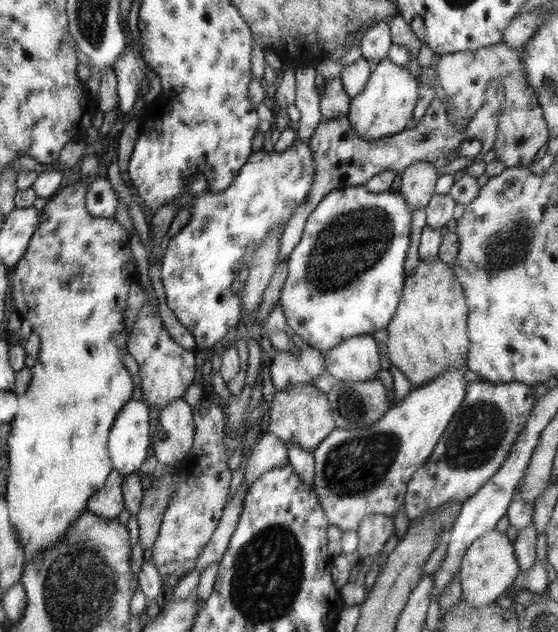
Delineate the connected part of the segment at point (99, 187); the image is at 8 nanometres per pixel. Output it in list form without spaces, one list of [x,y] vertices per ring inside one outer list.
[[[87,177],[87,202],[91,215],[96,218],[110,218],[116,212],[118,200],[108,180],[103,177]]]

